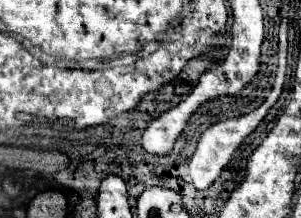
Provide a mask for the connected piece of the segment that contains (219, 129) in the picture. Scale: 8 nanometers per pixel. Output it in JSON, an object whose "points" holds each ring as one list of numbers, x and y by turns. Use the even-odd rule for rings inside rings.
{"points":[[273,88,271,94,269,94,269,98,267,98,257,110,253,110,251,114,245,114,245,116,241,116,241,118,221,120,221,122,217,122,217,124,213,124,211,128,207,128,205,134,201,134,201,138,199,138,199,142,197,142,197,152,193,154,193,158,191,158,191,162,189,162,189,174,191,174,193,186,195,186,197,190,207,190,207,188,221,176,221,172,229,166,229,162,231,162,235,150,237,150,237,148,243,144,243,140,263,122,263,118,265,118,267,112,271,110,271,106,279,100,282,91,281,88]]}

